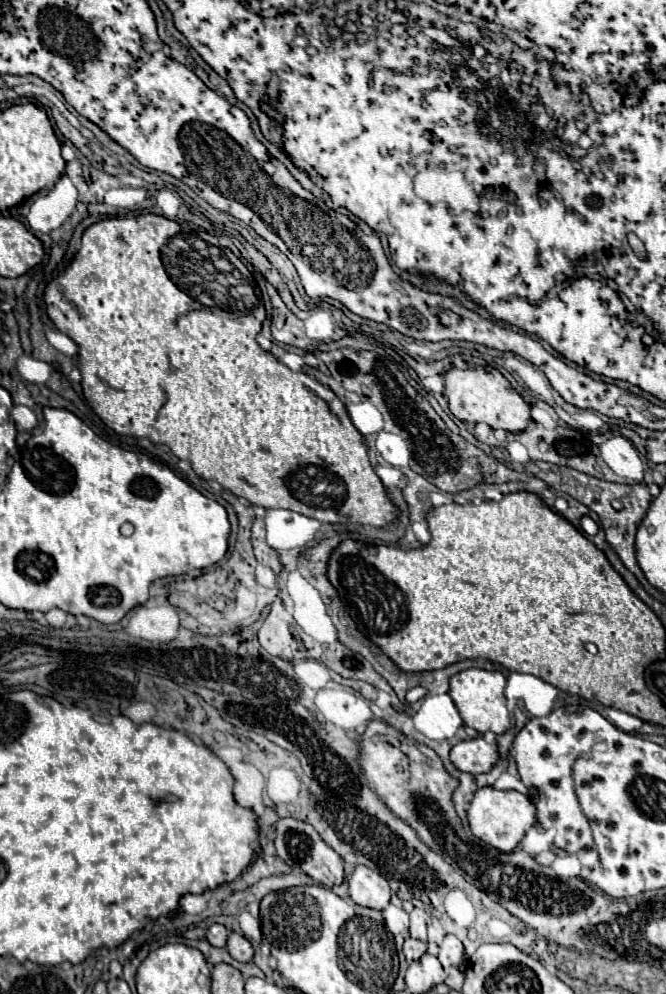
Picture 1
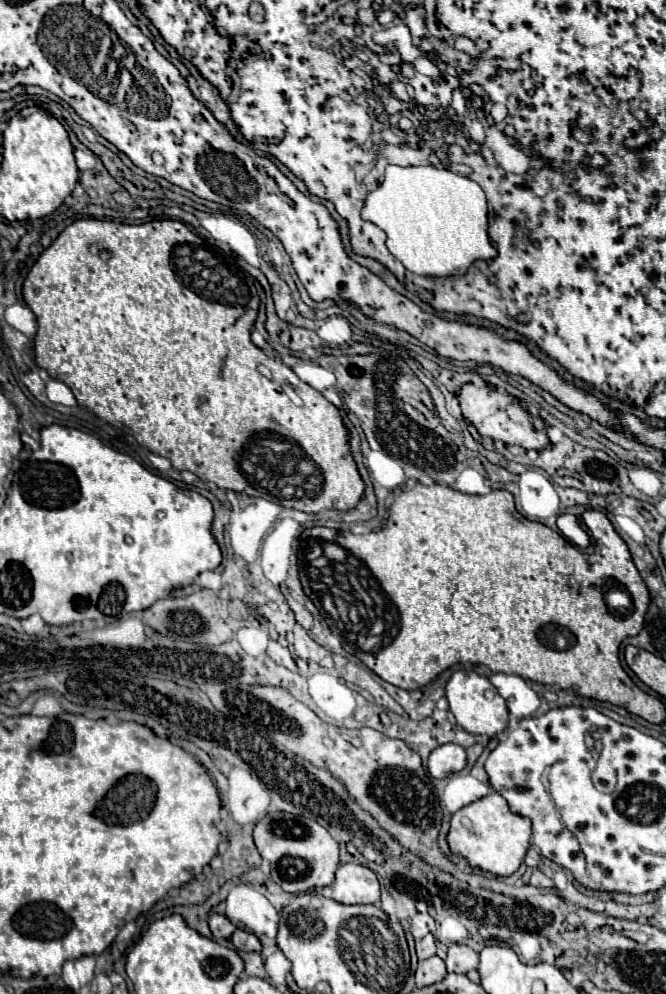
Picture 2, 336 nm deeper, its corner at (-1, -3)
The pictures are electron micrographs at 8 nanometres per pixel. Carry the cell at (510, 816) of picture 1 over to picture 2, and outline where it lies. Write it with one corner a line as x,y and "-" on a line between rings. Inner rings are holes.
490,793
452,815
446,841
450,851
458,857
464,857
470,867
488,871
496,877
508,877
522,865
530,847
530,833
530,821
526,817
514,815
502,795

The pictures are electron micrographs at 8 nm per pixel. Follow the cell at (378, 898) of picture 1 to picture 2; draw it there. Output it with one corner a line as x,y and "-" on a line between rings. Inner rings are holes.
346,863
336,871
336,879
332,883
332,899
344,905
356,903
378,903
380,901
380,883
364,865

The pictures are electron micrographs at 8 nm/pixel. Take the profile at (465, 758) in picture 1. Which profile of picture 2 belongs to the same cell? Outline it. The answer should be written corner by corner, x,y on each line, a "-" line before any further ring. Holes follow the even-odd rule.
456,743
436,747
428,757
428,773
436,779
444,779
452,773
462,771
466,765
466,751

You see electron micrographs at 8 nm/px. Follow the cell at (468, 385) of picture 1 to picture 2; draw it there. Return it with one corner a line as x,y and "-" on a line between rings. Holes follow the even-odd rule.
472,383
464,385
456,395
462,407
462,415
468,423
476,427
476,431
492,441
504,441
506,445
518,445
522,449
542,451
550,439
546,435
546,425
540,417
532,419
532,415
520,405
520,401
508,393
500,393
490,387
476,387

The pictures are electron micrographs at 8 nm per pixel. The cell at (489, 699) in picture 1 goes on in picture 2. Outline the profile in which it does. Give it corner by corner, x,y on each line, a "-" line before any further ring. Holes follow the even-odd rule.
456,671
446,683
446,699
450,703
450,713
454,715
456,723
468,733
494,737
500,731
504,731
508,725
506,701
502,701
500,693
494,689
494,685
486,677
474,671

